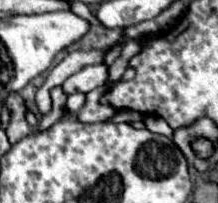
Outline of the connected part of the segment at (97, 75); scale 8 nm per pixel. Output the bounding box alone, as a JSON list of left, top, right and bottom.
[62,64,108,96]

